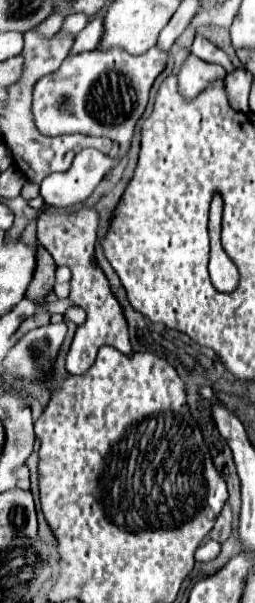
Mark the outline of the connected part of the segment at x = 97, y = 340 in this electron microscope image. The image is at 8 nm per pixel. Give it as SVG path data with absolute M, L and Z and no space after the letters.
M88 207L76 213L42 213L38 219L38 241L50 251L56 265L70 267L72 271L70 301L80 305L88 315L86 321L78 327L66 359L66 369L74 375L80 375L92 367L96 353L102 345L112 345L126 355L132 353L124 309L116 299L116 295L112 293L108 277L104 275L102 267L96 265L94 259L94 245L98 237L96 231L98 231L98 213Z

